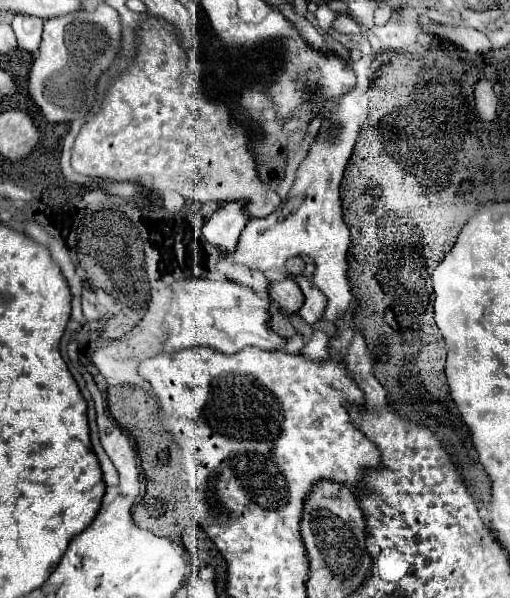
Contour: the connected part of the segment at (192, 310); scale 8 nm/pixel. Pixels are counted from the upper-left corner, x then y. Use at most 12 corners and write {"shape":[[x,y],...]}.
{"shape":[[190,278],[164,352],[280,350],[270,300],[236,280]]}

